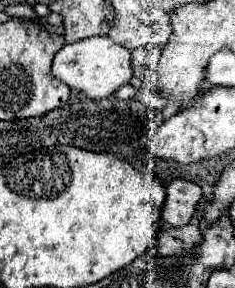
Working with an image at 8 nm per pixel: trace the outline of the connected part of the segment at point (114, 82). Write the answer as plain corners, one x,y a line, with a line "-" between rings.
92,36
74,44
64,44
54,56
52,76
64,82
72,92
80,92
90,100
102,100
130,82
130,50
112,42
108,36

